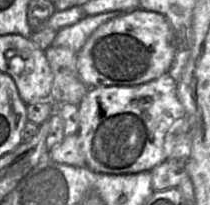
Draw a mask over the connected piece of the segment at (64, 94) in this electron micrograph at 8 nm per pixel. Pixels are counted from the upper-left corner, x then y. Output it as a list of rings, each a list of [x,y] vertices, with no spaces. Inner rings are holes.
[[[50,46],[44,53],[53,74],[50,100],[54,104],[71,103],[78,106],[89,90],[77,69],[78,52]]]

